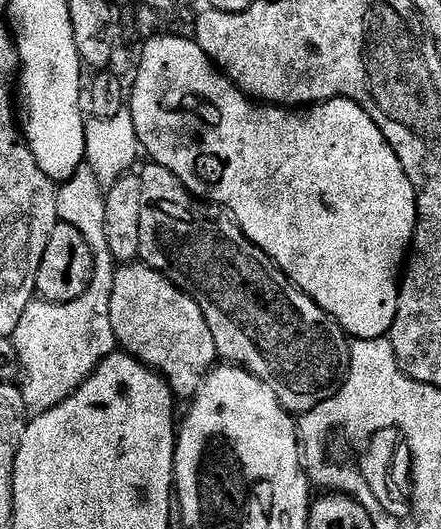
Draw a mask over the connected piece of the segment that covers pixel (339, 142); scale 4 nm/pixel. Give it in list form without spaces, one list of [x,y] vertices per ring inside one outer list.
[[[158,32],[148,39],[141,50],[141,63],[137,66],[137,79],[131,82],[131,97],[127,108],[135,120],[135,132],[141,142],[141,150],[149,153],[154,163],[171,171],[190,194],[198,200],[204,200],[221,207],[228,212],[238,228],[272,262],[279,267],[294,286],[298,286],[323,312],[327,312],[343,327],[350,339],[384,338],[393,327],[397,301],[399,300],[399,279],[407,262],[407,255],[413,245],[413,236],[417,233],[417,197],[415,188],[399,164],[399,156],[387,144],[377,122],[357,102],[349,98],[332,98],[326,102],[310,105],[308,108],[282,108],[276,104],[254,104],[242,94],[199,48],[192,37],[180,38],[177,34]]]

